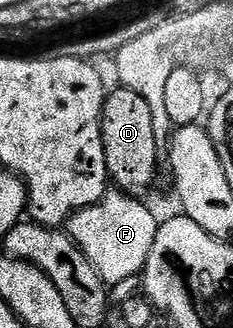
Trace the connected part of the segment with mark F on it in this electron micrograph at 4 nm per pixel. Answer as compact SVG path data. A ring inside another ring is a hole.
M109 191L97 203L73 214L65 226L67 236L72 237L85 259L89 259L95 268L96 275L108 287L122 286L130 277L139 277L147 266L147 256L153 239L157 239L161 221L143 204L147 203L127 193Z

